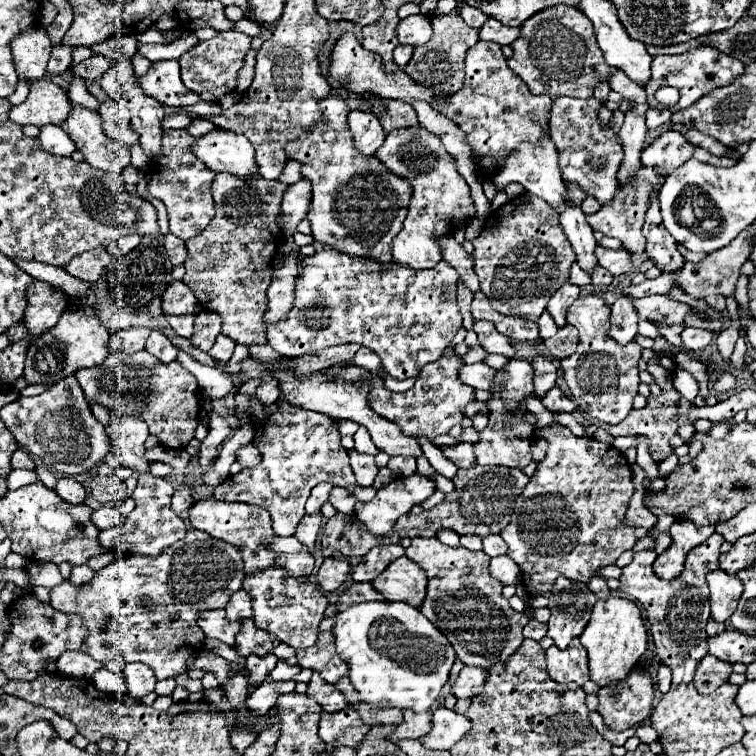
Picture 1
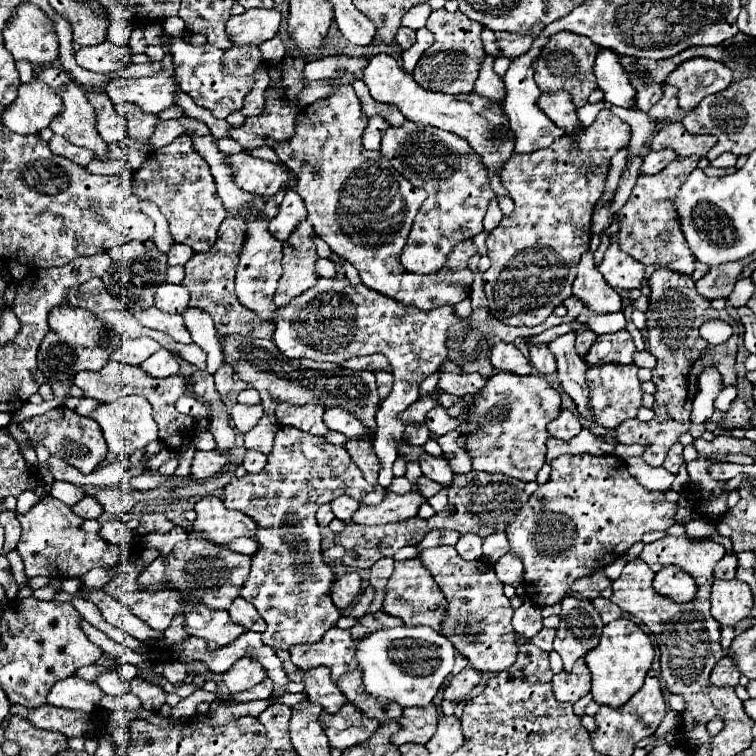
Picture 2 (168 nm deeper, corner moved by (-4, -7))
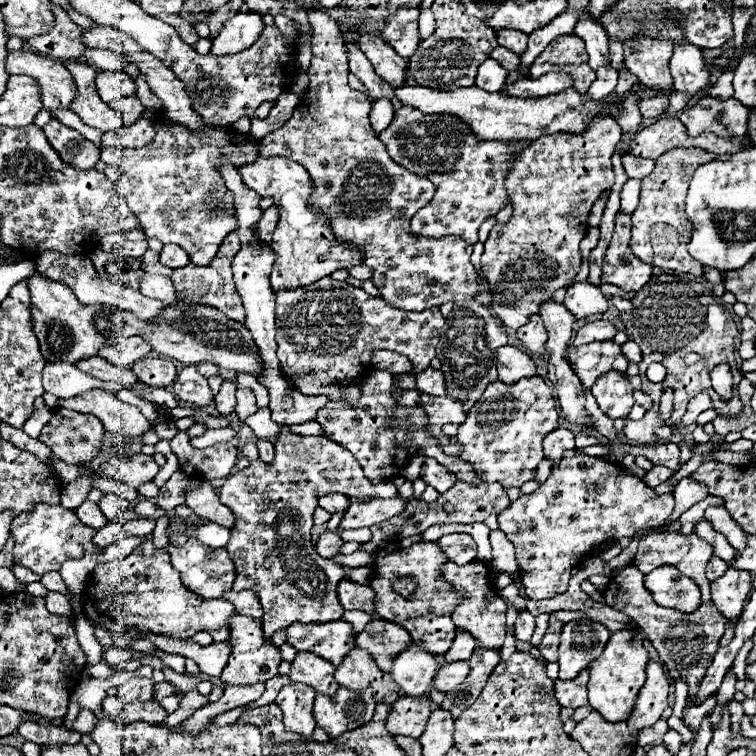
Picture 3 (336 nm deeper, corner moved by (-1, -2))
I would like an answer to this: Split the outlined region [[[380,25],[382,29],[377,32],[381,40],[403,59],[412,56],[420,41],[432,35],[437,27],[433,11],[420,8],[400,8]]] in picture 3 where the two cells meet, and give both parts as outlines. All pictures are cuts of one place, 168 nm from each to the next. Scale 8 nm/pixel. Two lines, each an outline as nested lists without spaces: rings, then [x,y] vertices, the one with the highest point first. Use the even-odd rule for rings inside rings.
[[[400,8],[380,23],[382,29],[377,29],[381,40],[403,59],[412,56],[420,44],[420,13],[420,8]]]
[[[423,9],[419,15],[419,31],[421,40],[427,39],[432,35],[437,27],[435,15],[431,9]]]

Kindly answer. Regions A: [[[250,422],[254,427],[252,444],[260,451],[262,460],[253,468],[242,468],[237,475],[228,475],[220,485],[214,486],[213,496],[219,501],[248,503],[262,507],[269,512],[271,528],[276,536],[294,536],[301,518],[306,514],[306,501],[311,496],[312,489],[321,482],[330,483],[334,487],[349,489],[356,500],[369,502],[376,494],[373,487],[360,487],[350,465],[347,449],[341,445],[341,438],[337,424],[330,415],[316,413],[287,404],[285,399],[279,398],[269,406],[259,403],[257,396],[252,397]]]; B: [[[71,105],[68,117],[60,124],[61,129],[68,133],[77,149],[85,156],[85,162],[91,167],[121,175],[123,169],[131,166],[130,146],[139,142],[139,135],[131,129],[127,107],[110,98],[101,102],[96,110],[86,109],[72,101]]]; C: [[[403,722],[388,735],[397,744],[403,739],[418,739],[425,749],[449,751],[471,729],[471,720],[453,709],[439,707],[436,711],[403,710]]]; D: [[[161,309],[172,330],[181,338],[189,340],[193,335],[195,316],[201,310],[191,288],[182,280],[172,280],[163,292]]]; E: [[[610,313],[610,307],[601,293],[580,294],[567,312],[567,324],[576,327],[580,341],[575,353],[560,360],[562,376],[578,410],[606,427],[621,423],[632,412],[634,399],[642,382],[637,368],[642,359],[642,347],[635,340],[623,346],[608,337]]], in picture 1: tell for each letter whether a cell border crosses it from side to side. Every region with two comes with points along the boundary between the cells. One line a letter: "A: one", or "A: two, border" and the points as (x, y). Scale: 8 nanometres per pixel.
A: one
B: two, border (96, 110), (101, 120), (102, 130), (111, 139), (129, 146)
C: two, border (432, 712), (430, 729), (418, 739)
D: two, border (166, 315), (189, 313), (194, 316)
E: one

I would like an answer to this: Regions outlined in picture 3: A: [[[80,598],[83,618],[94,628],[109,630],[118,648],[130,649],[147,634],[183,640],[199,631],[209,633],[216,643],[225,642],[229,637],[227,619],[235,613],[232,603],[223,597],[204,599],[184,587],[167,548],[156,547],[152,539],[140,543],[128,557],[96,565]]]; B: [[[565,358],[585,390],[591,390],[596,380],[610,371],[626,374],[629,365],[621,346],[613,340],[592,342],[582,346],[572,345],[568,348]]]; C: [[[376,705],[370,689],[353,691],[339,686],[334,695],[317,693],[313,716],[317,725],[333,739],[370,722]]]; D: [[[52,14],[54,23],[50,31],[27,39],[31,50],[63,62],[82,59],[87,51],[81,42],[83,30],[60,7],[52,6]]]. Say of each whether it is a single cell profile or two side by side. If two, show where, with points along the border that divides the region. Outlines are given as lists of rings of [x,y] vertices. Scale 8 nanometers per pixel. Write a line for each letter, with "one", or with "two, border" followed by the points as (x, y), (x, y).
A: one
B: one
C: one
D: one

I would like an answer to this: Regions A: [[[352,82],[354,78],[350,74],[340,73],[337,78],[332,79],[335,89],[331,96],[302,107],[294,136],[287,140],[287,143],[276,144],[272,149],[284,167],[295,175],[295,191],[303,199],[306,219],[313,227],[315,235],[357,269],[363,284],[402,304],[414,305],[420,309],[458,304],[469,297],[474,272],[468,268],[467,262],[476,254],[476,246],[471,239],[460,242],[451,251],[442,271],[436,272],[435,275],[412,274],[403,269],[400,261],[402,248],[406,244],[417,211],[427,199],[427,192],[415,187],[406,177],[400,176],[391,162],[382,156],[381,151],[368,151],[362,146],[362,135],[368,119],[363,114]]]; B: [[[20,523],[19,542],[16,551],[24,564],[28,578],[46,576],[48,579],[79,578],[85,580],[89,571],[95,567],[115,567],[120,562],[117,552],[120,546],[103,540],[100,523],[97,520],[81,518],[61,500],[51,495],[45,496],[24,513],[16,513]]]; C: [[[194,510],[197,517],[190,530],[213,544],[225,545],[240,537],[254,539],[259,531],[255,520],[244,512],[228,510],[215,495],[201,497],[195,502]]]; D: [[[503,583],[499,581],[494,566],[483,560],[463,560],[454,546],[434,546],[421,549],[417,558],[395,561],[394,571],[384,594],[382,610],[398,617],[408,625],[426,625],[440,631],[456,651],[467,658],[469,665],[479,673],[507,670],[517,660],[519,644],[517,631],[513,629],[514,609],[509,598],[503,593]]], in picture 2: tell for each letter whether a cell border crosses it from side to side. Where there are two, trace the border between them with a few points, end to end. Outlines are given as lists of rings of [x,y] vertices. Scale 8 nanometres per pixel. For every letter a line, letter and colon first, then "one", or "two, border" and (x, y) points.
A: one
B: one
C: one
D: two, border (418, 556), (419, 562), (430, 574), (446, 602), (439, 625), (440, 630)

